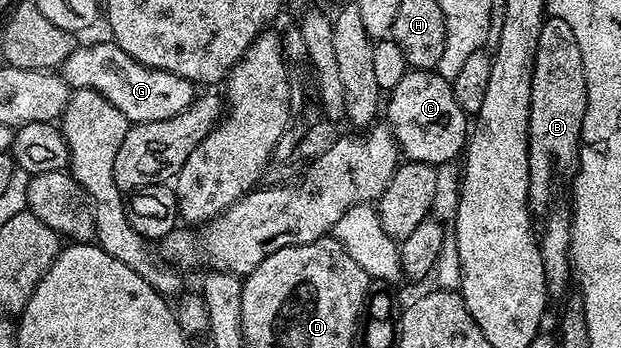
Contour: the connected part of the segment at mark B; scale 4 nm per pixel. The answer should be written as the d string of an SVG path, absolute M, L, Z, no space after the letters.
M547 17L536 48L536 64L532 72L532 104L530 105L530 204L535 211L551 205L550 185L554 182L554 162L573 163L582 145L582 125L588 104L588 88L584 80L584 60L580 60L580 44L572 36L572 28L564 20Z

